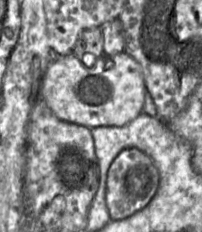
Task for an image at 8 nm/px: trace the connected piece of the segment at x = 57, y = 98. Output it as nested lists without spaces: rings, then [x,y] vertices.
[[[72,52],[55,56],[44,74],[40,88],[40,97],[59,119],[89,128],[130,123],[143,112],[145,95],[141,66],[125,52],[103,55],[91,67],[85,66]]]

